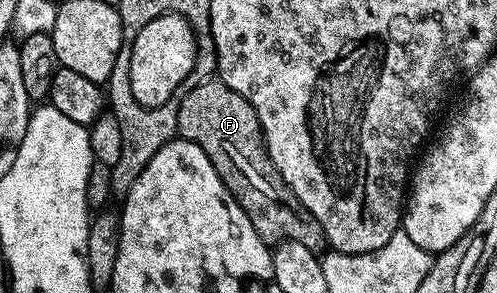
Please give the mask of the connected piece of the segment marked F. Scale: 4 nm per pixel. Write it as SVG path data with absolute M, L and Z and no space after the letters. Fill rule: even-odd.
M220 80L202 82L198 87L193 88L180 104L178 134L190 142L200 144L200 148L204 148L204 156L208 156L208 160L230 156L230 166L234 172L228 172L228 176L224 179L224 184L228 189L238 188L240 192L235 192L235 194L246 194L250 198L248 202L256 202L254 198L260 198L260 202L268 202L268 204L272 202L270 206L248 206L256 216L260 216L258 220L252 220L252 224L266 243L276 244L276 234L286 232L286 228L278 228L280 210L284 208L284 212L286 210L298 212L294 216L296 220L294 220L292 228L288 228L288 230L292 230L290 236L296 236L296 242L305 246L312 244L312 251L318 252L323 249L326 237L320 224L315 218L308 218L304 212L300 212L300 200L292 200L293 193L284 185L276 164L270 163L270 157L266 151L266 141L260 128L260 120L252 108L252 104L248 104L248 100L244 100L244 96L232 92L232 88L228 88ZM259 166L264 166L268 171L268 180L255 173Z

